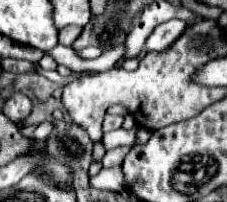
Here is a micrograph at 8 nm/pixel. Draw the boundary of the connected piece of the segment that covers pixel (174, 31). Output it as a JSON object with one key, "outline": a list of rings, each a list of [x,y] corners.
{"outline":[[[170,20],[170,22],[158,24],[146,40],[146,46],[144,46],[146,52],[164,52],[166,48],[170,48],[170,44],[174,44],[174,40],[180,38],[184,28],[186,28],[186,22],[182,20]]]}

